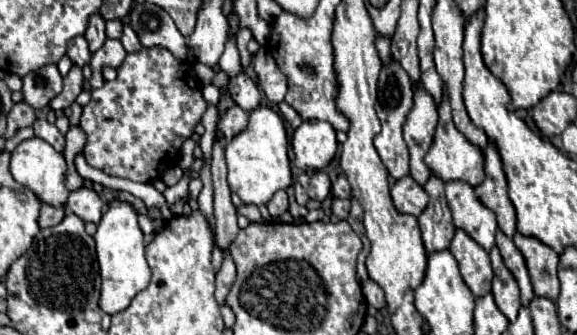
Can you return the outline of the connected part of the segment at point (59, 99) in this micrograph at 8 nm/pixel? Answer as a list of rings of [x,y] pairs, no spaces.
[[[77,65],[71,67],[71,71],[65,75],[63,79],[63,91],[51,101],[51,109],[55,113],[61,113],[63,109],[71,107],[71,103],[77,99],[77,95],[83,91],[83,75],[81,75],[81,69]]]

